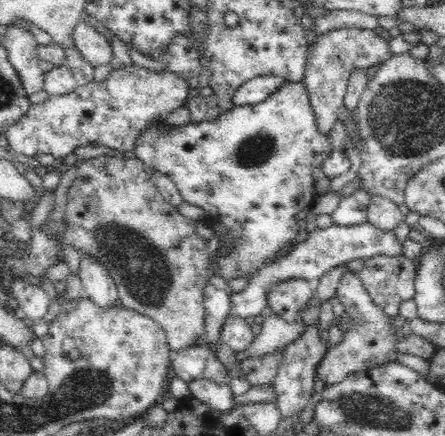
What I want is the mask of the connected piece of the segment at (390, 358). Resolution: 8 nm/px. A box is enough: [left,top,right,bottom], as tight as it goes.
[315,269,404,385]

